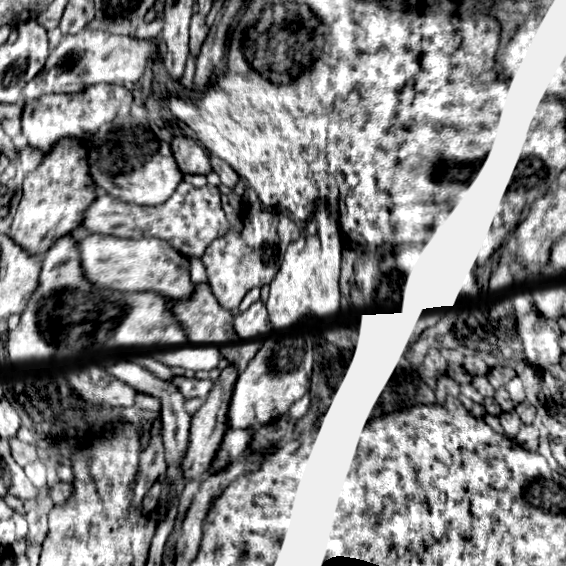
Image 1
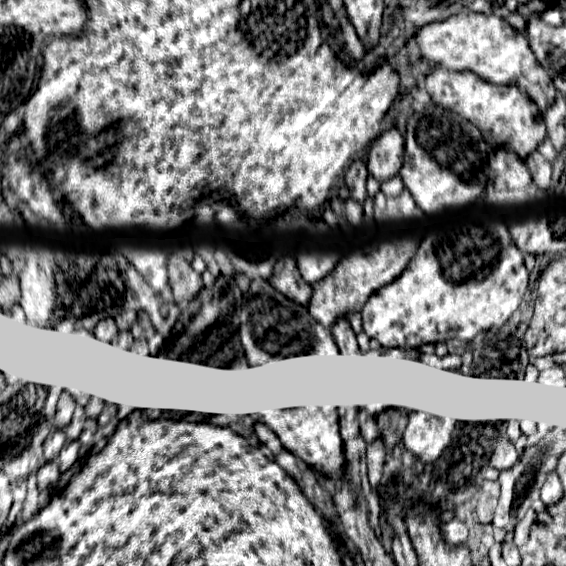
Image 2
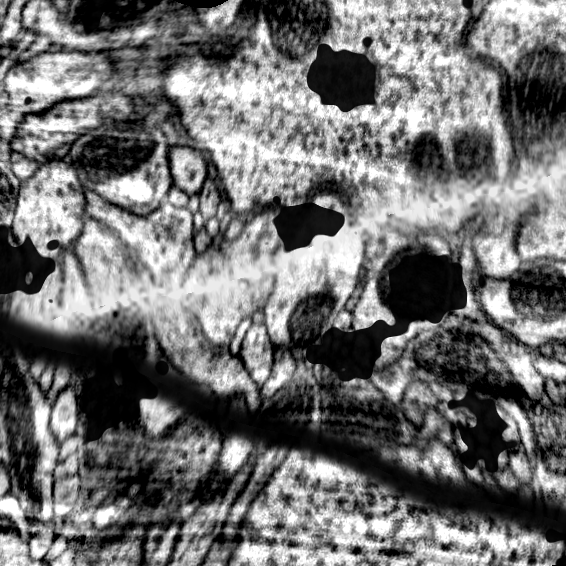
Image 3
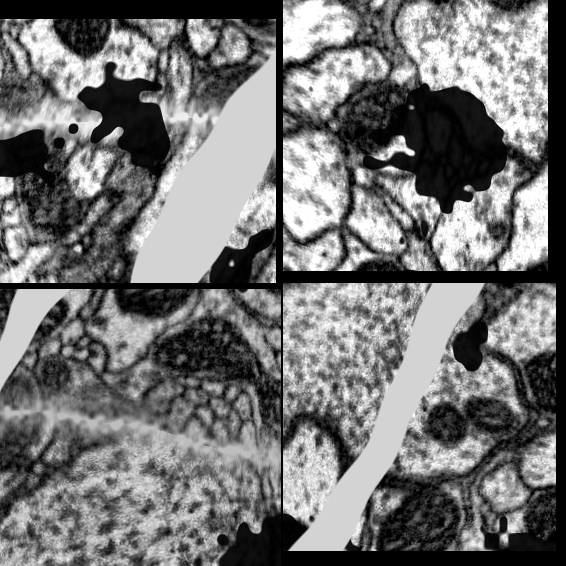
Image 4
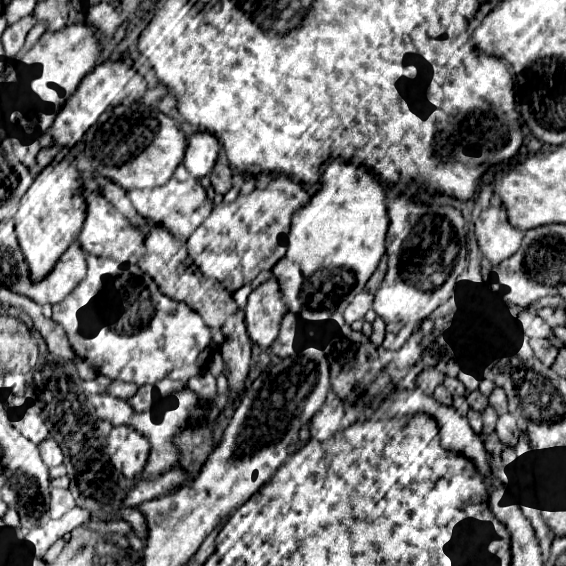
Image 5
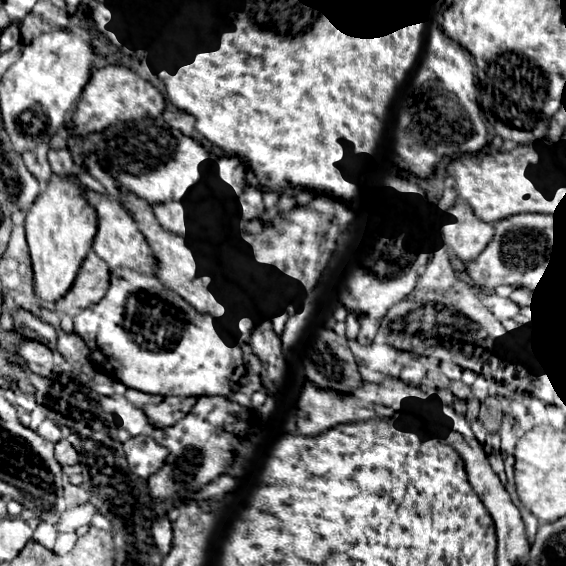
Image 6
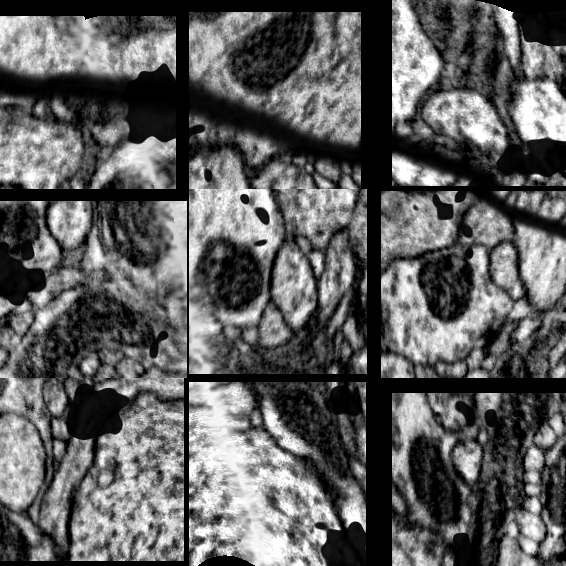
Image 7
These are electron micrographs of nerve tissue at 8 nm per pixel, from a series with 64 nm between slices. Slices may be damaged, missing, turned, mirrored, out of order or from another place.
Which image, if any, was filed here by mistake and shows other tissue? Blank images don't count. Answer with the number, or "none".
none

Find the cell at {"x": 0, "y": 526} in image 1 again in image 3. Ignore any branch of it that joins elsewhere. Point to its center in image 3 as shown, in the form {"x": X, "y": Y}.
{"x": 40, "y": 544}

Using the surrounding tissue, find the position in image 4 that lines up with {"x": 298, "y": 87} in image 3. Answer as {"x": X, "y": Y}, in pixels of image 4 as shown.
{"x": 529, "y": 42}

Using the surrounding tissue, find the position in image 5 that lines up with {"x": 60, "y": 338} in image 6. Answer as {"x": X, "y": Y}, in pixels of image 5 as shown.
{"x": 41, "y": 327}

